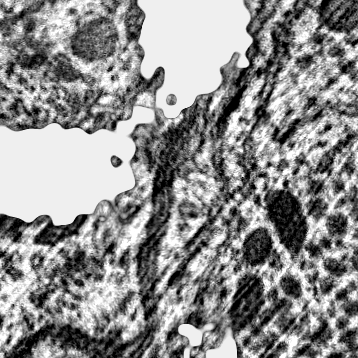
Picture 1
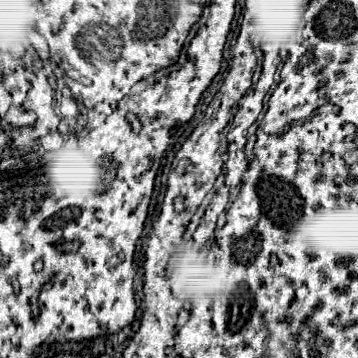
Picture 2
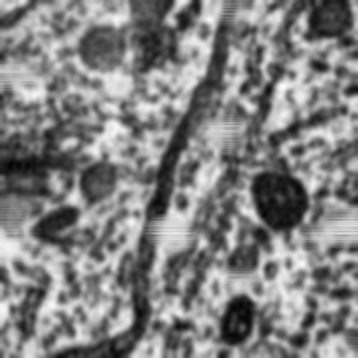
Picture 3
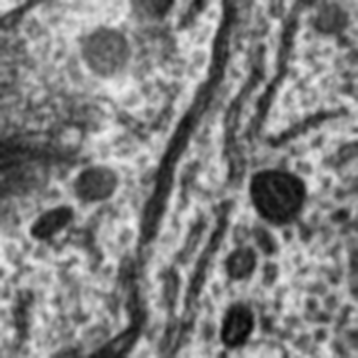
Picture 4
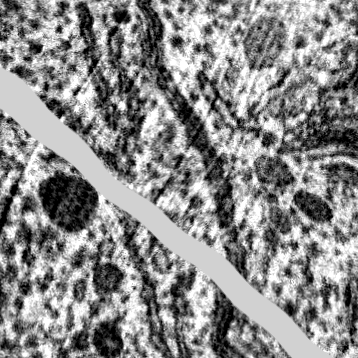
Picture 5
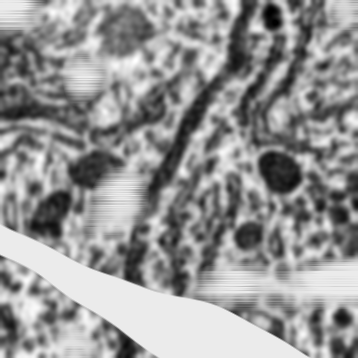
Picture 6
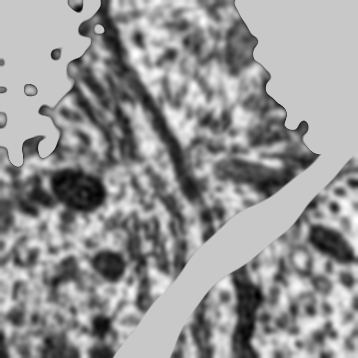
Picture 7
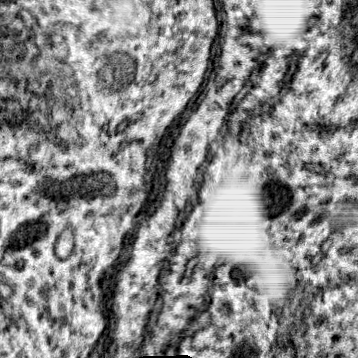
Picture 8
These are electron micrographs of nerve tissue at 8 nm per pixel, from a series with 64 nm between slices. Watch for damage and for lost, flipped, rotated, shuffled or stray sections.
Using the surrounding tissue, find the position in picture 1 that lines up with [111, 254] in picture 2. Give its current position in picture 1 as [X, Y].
[113, 261]

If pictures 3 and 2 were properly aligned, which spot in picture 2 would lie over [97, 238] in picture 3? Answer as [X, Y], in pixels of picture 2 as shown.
[93, 236]

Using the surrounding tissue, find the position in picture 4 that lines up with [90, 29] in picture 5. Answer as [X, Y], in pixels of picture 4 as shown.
[285, 46]

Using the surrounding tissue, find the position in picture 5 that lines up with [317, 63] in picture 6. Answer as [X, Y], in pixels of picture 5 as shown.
[66, 59]

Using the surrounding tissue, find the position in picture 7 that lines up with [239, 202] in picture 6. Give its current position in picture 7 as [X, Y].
[127, 231]

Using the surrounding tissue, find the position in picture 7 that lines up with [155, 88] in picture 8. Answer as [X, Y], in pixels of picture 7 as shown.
[195, 75]

